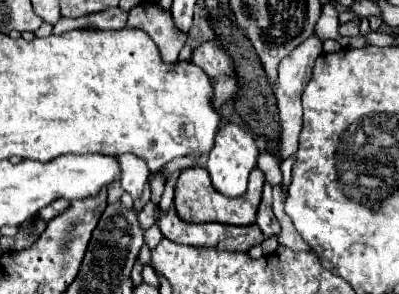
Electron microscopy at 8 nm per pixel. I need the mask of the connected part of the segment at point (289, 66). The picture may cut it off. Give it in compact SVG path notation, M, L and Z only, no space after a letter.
M312 34L298 48L294 48L292 54L288 54L288 58L284 58L278 66L276 100L278 100L278 112L280 112L280 124L282 124L282 148L280 148L282 160L288 158L290 154L294 154L298 148L298 134L302 130L302 100L300 100L300 96L304 92L304 86L312 78L312 68L314 68L314 62L320 54L322 54L322 40L316 34Z

